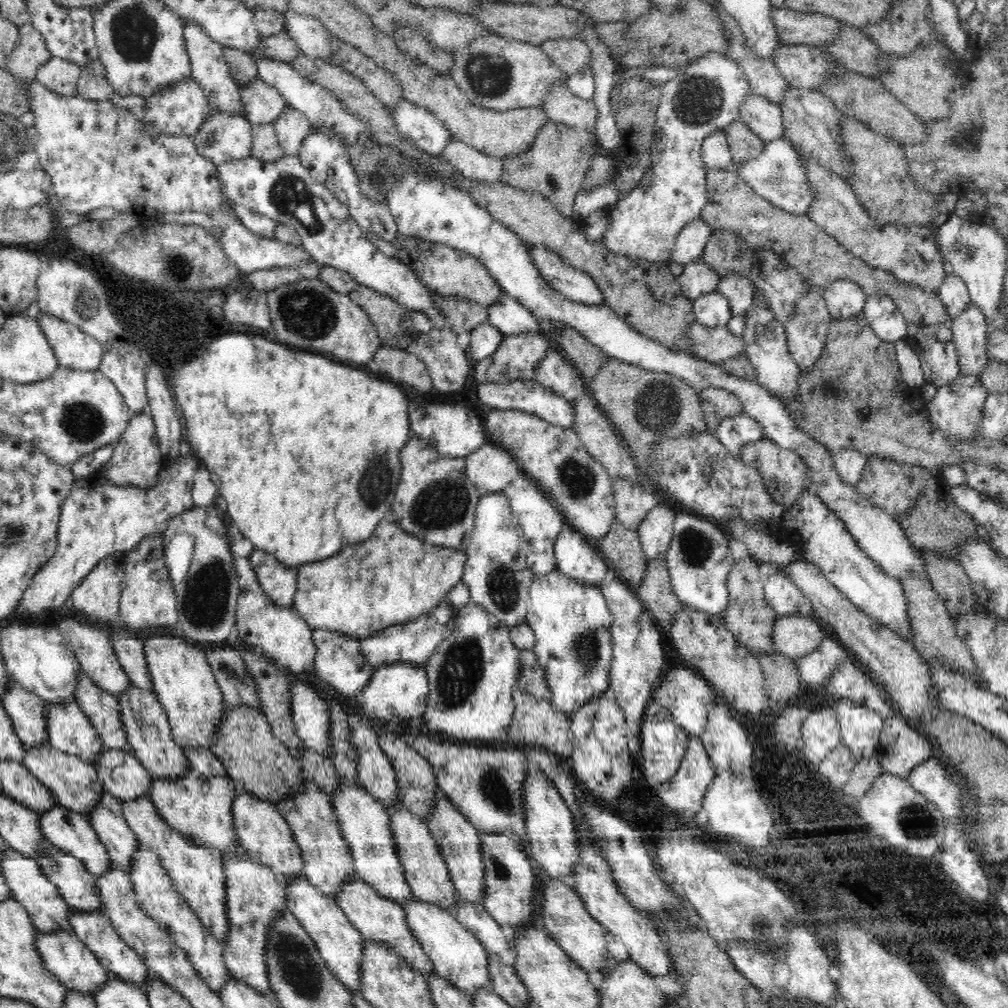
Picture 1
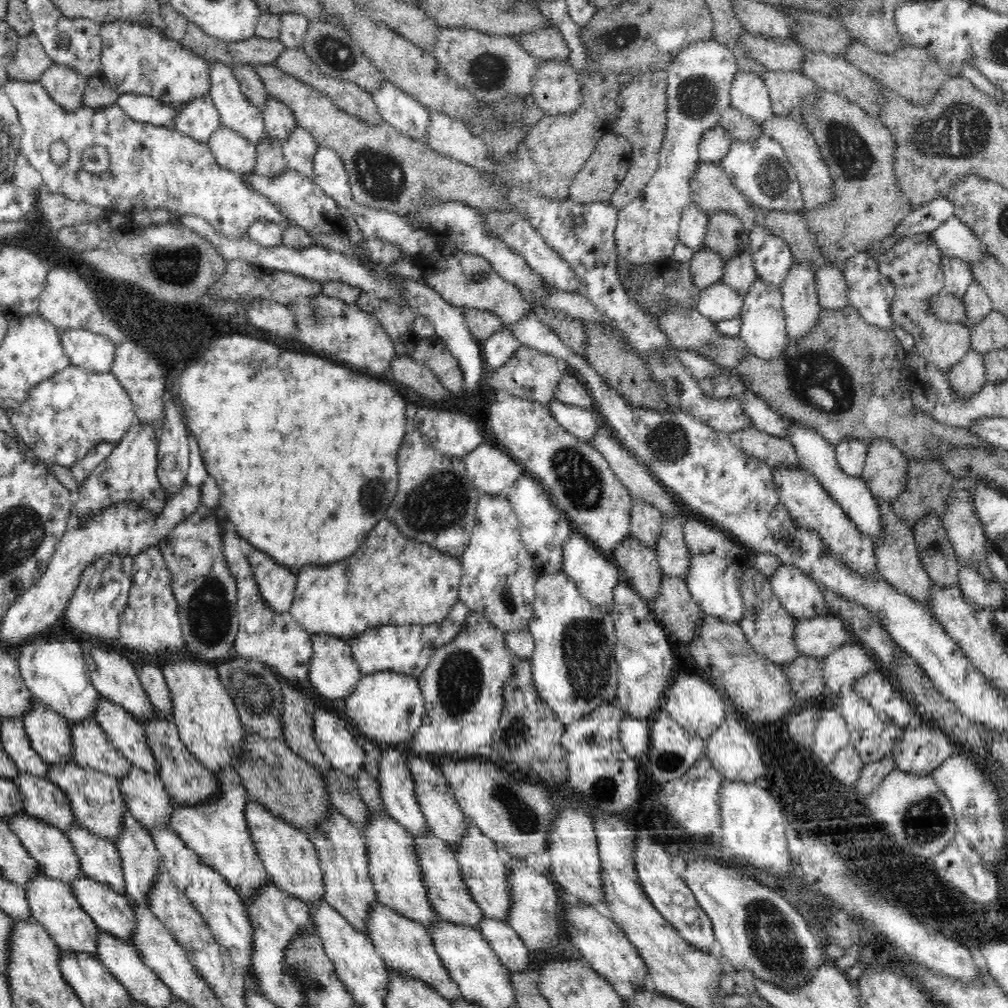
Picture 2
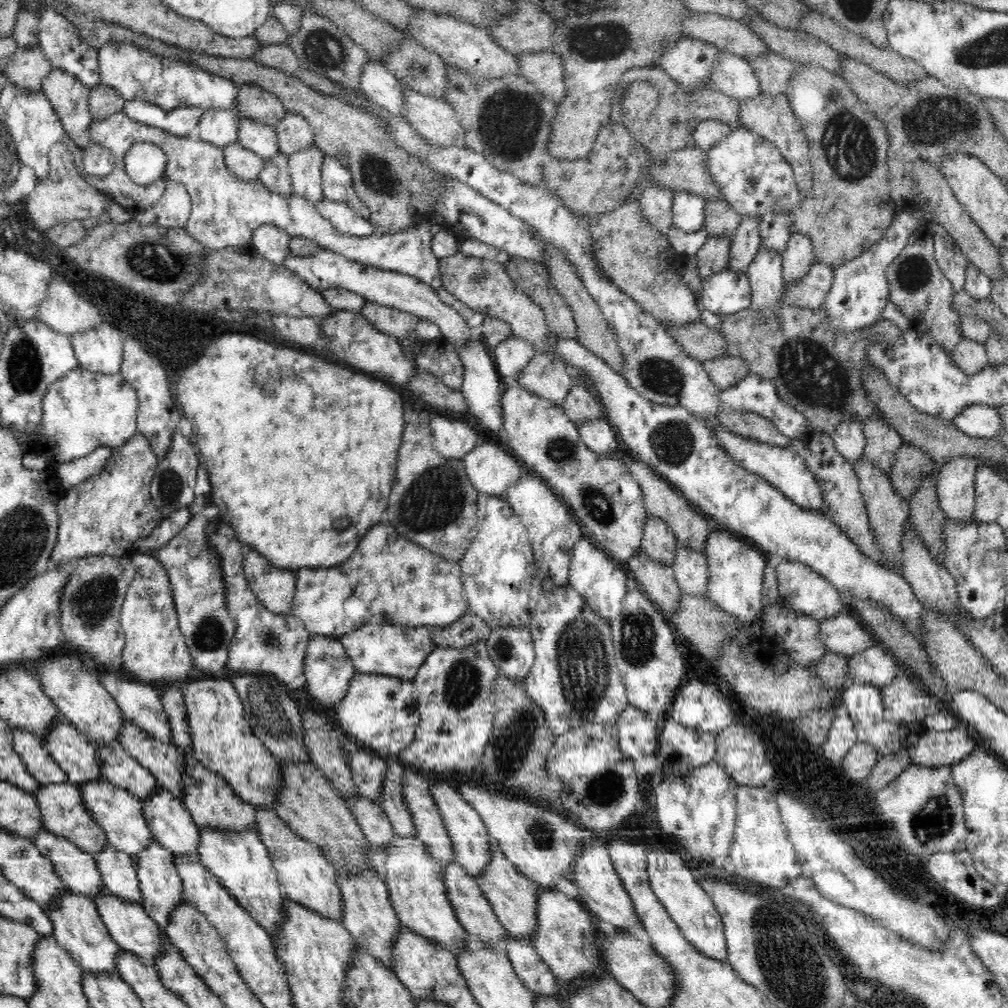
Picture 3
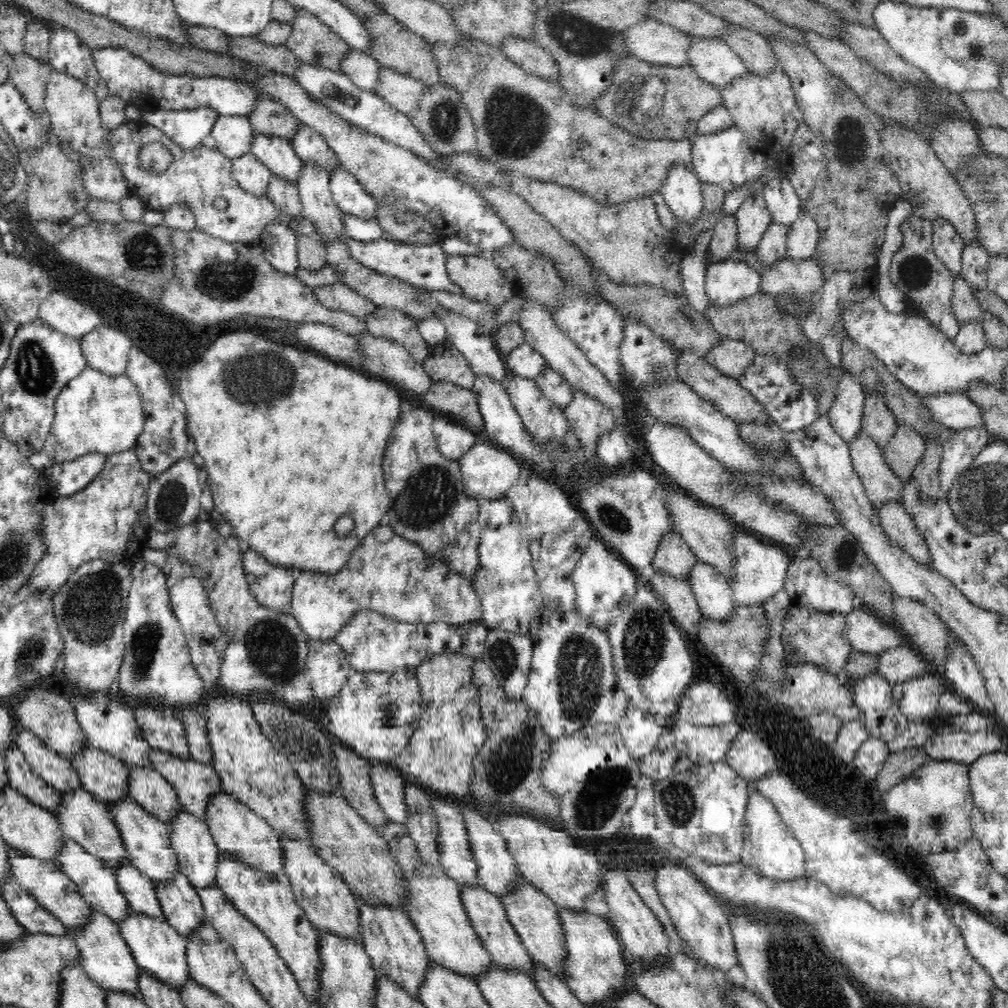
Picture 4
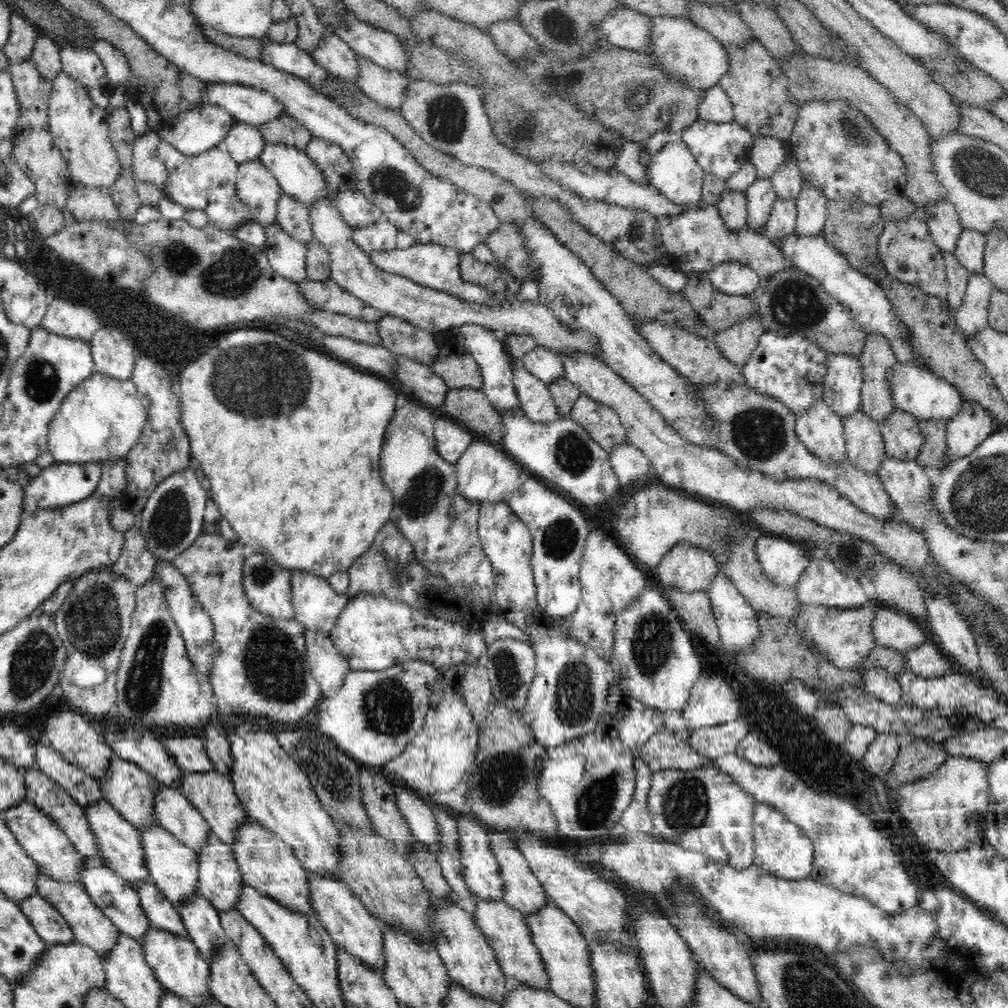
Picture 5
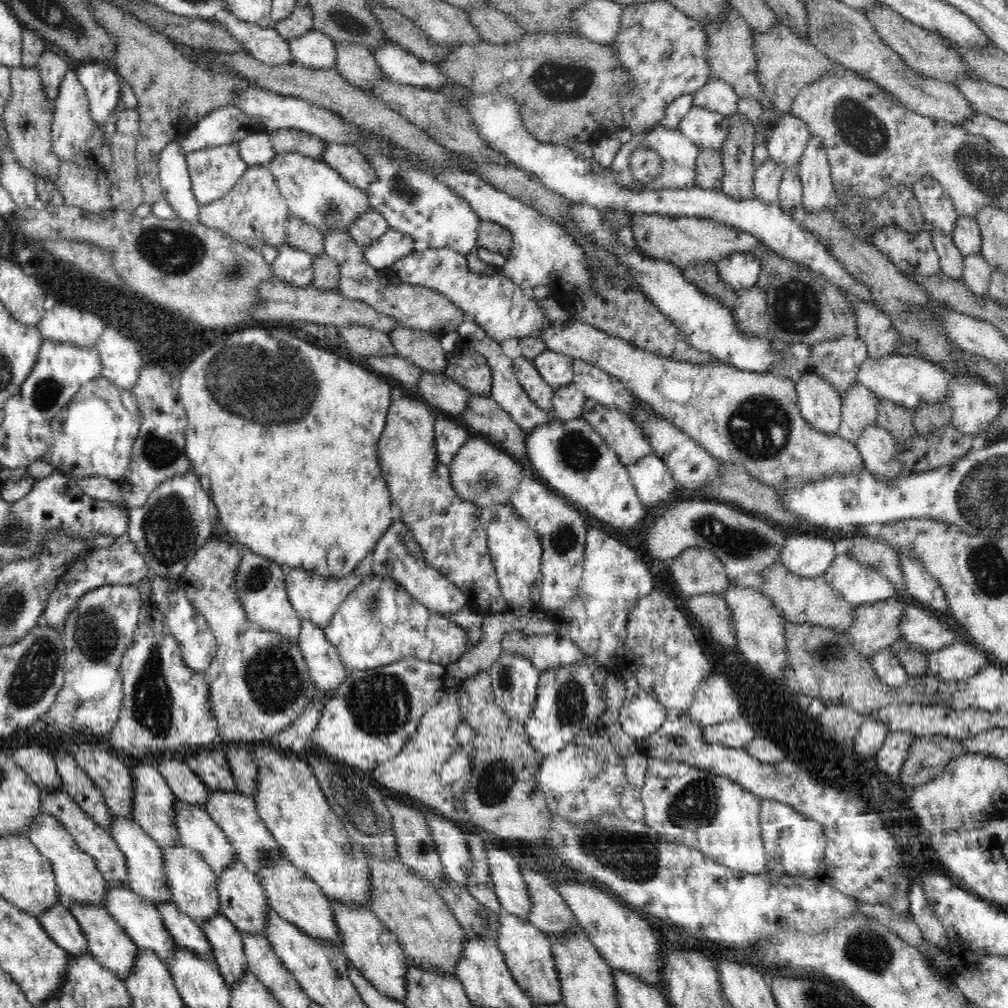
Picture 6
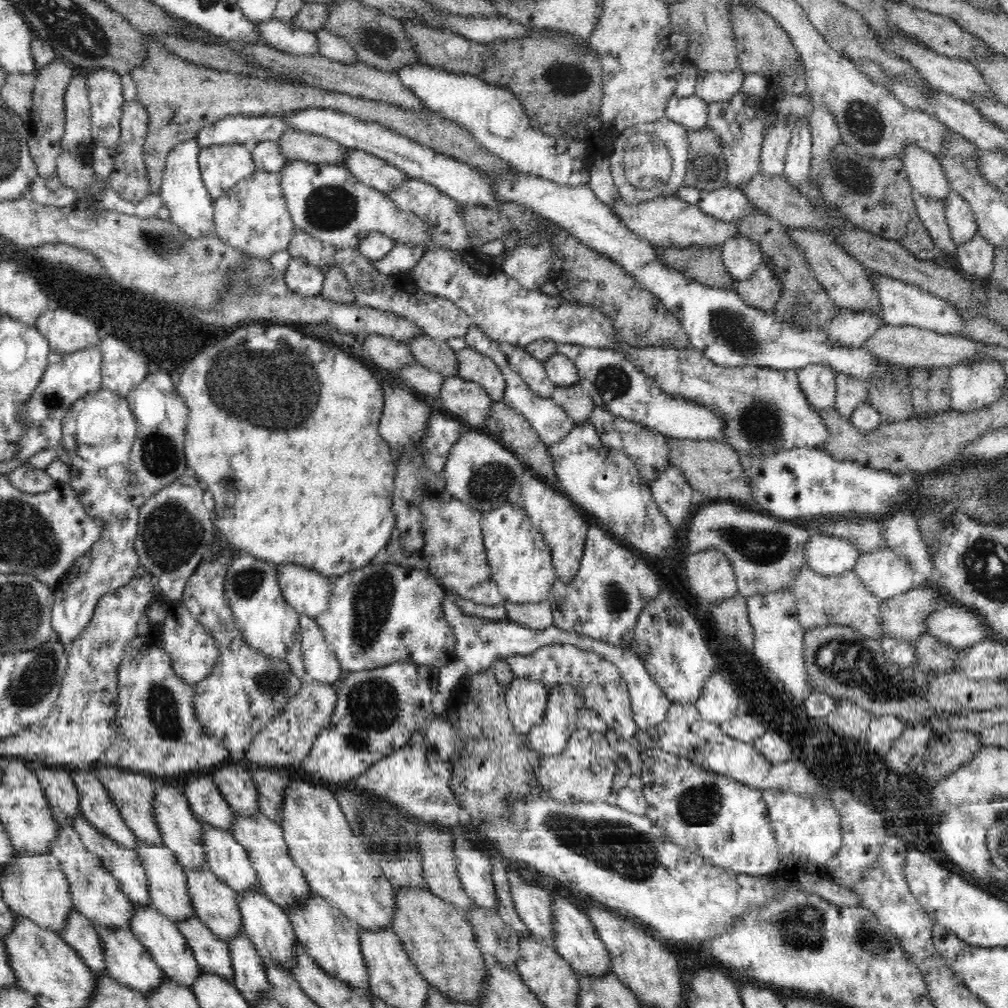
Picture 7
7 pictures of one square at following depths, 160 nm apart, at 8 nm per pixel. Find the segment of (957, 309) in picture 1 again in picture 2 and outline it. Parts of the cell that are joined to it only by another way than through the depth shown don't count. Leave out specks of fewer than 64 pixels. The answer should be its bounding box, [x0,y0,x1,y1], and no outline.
[941,254,974,300]

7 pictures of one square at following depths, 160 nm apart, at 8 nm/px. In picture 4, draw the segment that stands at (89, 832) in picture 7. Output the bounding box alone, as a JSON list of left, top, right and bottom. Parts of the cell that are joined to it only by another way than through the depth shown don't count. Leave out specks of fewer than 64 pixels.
[1,742,62,814]

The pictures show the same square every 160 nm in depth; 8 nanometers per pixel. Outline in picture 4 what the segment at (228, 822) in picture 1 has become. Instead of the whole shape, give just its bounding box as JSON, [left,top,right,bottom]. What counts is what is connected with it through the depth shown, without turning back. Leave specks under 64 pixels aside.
[215,851,321,1005]

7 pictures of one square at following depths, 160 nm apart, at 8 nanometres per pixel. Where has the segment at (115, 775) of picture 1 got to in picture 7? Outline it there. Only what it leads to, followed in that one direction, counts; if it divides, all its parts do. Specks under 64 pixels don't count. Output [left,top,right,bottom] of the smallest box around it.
[238,889,298,974]

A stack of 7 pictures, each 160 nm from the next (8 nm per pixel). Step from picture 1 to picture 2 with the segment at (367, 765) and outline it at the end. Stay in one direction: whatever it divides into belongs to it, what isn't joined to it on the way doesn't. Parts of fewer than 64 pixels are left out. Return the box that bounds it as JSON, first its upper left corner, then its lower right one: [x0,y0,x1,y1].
[378,744,430,837]

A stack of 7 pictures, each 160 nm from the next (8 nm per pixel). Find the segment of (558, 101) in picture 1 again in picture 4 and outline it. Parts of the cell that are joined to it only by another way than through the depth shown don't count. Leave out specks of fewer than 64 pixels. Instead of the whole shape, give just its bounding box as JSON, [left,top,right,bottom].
[500,36,559,83]

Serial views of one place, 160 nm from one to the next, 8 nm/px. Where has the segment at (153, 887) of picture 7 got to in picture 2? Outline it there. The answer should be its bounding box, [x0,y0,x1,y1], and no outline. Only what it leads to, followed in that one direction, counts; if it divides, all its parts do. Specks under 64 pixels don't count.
[14,773,78,833]

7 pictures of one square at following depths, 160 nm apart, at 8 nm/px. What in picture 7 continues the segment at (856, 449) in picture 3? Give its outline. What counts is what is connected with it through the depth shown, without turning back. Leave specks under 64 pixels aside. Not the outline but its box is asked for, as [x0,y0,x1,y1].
[825,309,883,348]

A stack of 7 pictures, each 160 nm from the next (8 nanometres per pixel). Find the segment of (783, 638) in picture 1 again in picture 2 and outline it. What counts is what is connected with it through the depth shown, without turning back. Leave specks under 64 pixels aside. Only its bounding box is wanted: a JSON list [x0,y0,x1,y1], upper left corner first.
[795,616,850,659]

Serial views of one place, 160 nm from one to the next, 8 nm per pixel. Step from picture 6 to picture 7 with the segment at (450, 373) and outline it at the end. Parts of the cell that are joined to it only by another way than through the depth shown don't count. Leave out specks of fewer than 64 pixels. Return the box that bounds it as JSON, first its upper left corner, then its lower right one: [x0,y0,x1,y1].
[457,347,506,401]

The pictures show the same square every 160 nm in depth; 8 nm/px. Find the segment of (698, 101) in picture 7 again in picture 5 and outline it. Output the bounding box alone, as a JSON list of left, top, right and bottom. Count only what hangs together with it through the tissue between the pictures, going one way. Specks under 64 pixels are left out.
[681,118,754,180]

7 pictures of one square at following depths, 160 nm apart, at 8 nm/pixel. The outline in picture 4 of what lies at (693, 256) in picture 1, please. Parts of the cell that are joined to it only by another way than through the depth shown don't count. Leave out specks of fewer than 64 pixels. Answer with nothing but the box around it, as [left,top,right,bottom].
[659,166,703,222]

